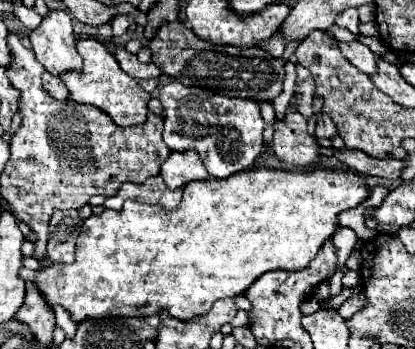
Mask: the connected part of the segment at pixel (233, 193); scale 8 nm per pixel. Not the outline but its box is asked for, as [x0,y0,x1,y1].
[20,168,368,324]

